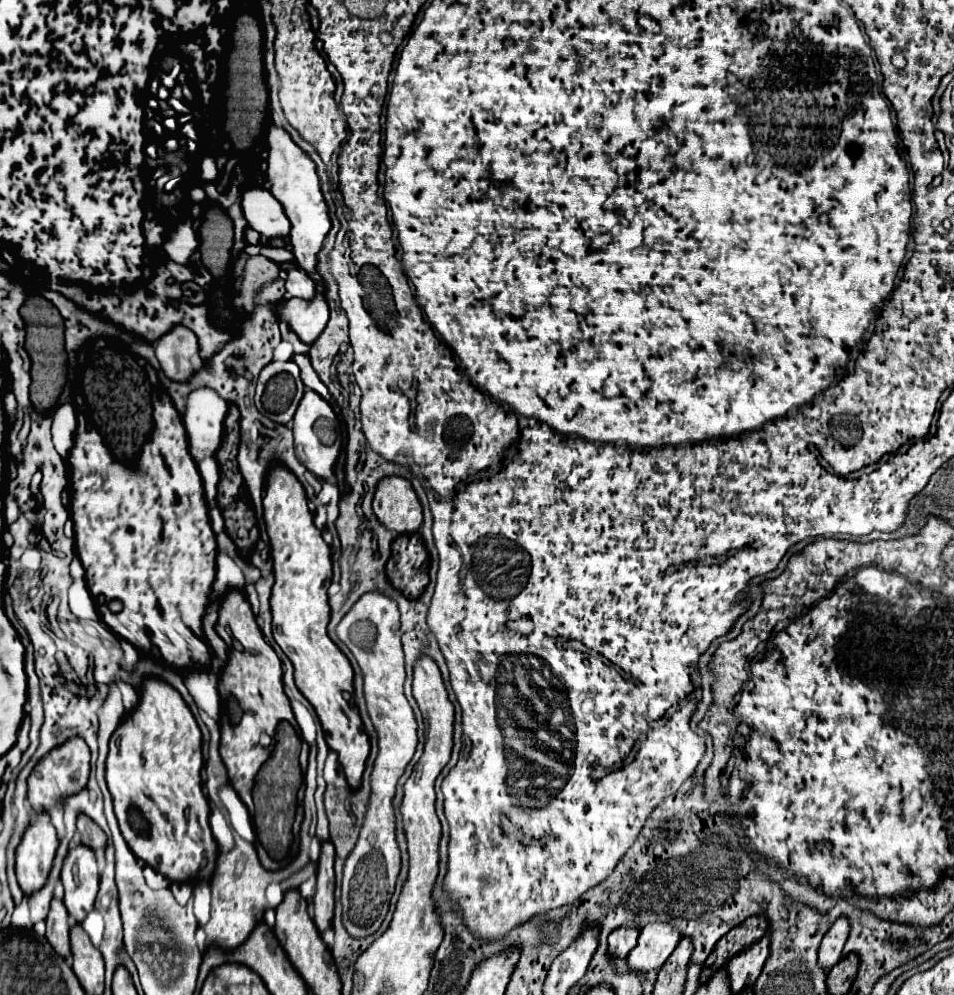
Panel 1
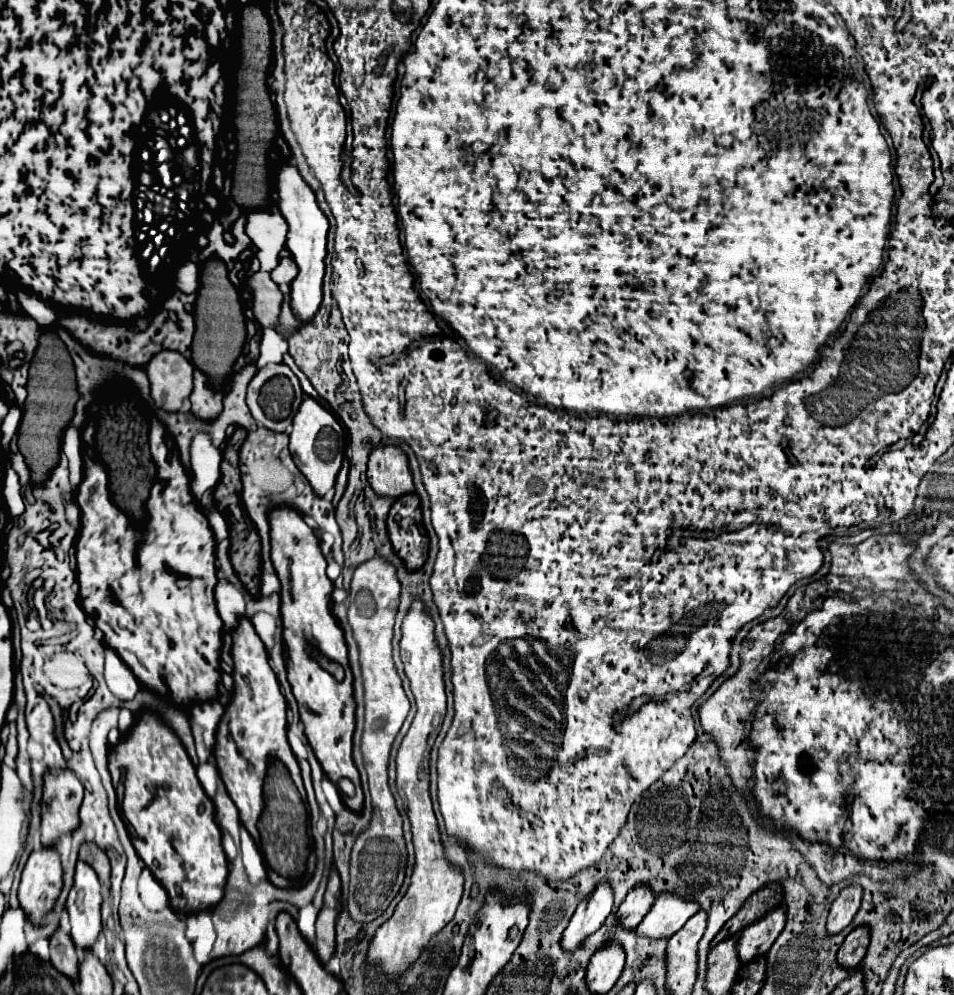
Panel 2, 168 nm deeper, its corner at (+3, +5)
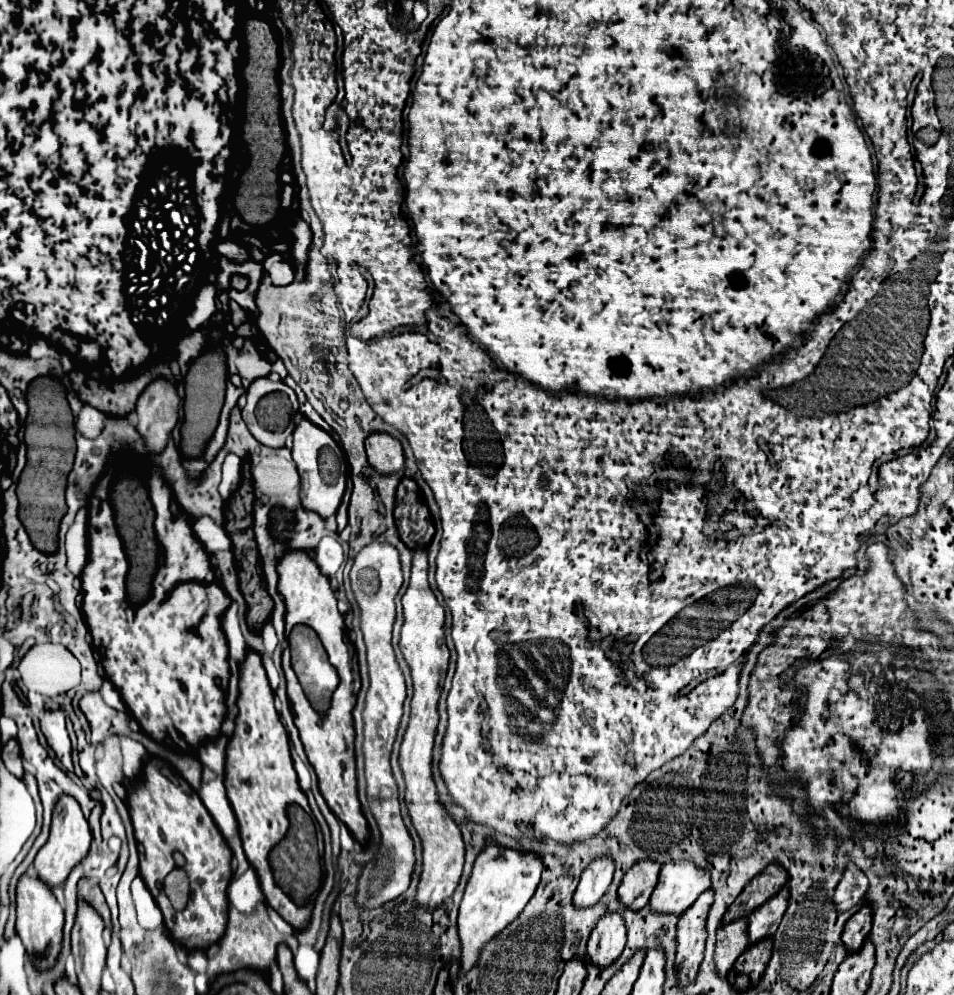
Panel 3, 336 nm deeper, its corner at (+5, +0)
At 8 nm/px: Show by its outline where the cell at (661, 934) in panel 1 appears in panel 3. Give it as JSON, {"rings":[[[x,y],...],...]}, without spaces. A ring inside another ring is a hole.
{"rings":[[[690,860],[664,862],[658,884],[650,896],[650,908],[654,912],[682,914],[686,906],[710,888],[710,872],[696,866]]]}

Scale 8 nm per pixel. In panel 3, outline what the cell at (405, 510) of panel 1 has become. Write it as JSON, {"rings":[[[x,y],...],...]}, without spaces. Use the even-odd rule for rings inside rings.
{"rings":[[[372,432],[366,438],[366,454],[372,468],[382,474],[404,470],[402,444],[386,432]]]}

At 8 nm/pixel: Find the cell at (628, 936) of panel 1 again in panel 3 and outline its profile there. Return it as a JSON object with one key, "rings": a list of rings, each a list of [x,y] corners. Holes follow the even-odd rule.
{"rings":[[[638,860],[622,878],[618,886],[618,898],[624,906],[642,908],[648,904],[650,894],[654,890],[654,882],[658,882],[658,862],[654,860]]]}

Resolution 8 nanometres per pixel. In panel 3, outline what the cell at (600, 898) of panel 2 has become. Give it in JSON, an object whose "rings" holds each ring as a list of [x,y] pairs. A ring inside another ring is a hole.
{"rings":[[[610,854],[594,858],[580,876],[580,884],[574,892],[574,906],[578,908],[594,906],[594,902],[598,902],[602,894],[608,890],[612,882],[612,872],[614,872],[614,860]]]}

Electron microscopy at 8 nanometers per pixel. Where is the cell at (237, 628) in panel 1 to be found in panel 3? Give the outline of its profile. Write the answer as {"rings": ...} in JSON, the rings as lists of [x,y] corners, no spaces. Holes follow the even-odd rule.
{"rings":[[[248,652],[246,660],[240,666],[240,698],[238,698],[238,718],[234,734],[226,748],[226,794],[230,806],[238,820],[240,840],[244,854],[250,866],[256,870],[266,902],[296,930],[304,930],[310,922],[310,906],[302,910],[302,906],[294,906],[290,898],[276,886],[272,878],[272,870],[268,864],[270,850],[286,836],[288,832],[288,804],[302,806],[310,816],[312,810],[308,806],[306,794],[302,792],[292,758],[290,758],[290,742],[288,734],[278,718],[274,708],[274,694],[266,678],[266,670],[262,666],[262,658],[256,652]]]}

